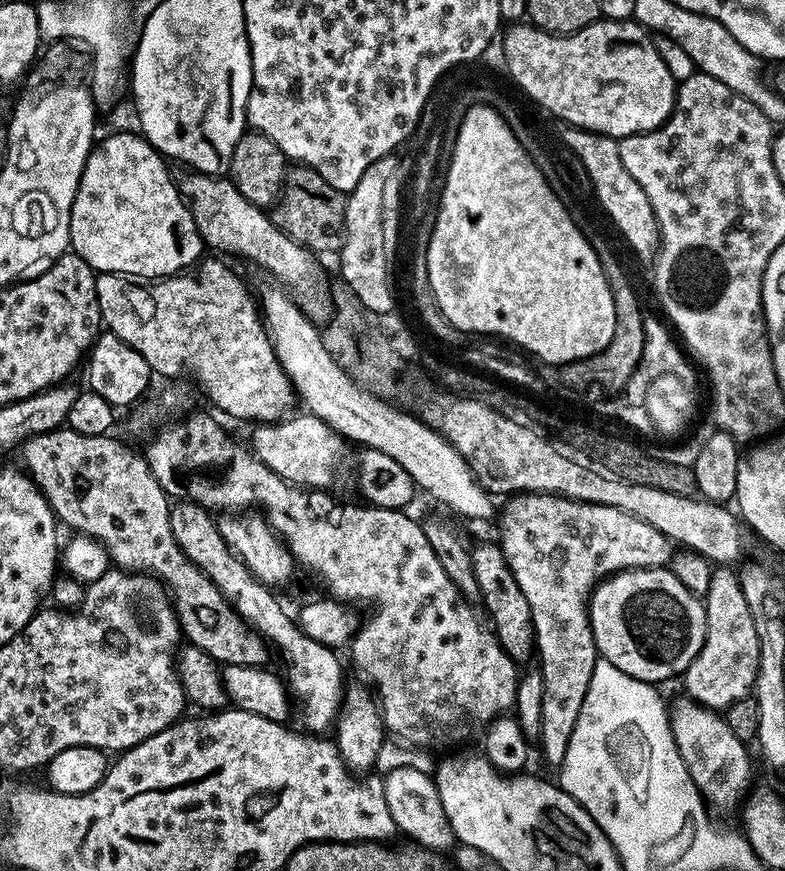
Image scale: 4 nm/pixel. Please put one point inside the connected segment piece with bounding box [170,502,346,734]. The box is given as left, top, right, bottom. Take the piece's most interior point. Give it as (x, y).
(315, 680)

